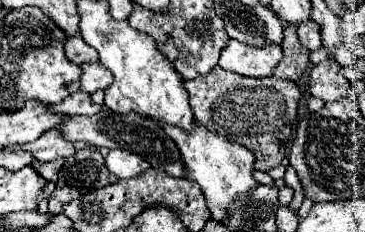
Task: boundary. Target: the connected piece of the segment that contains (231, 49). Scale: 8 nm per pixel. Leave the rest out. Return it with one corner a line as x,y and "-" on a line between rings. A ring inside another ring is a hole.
228,39
220,53
220,67
246,77
270,77
272,69
282,61
282,47
268,43
264,47
246,45

